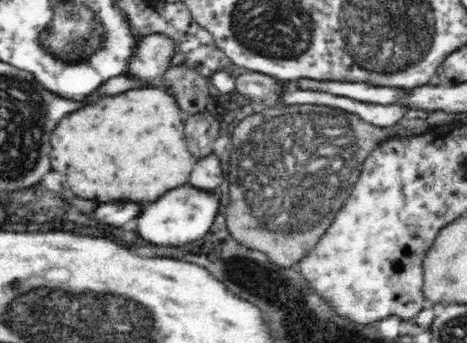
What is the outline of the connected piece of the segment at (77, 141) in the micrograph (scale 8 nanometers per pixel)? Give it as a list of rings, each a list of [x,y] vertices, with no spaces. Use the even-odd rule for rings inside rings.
[[[139,87],[115,97],[101,97],[95,105],[87,105],[87,109],[63,117],[51,137],[51,167],[59,173],[63,187],[71,189],[77,197],[97,203],[155,201],[169,189],[185,185],[195,162],[187,151],[183,119],[176,99],[169,91],[157,87]]]

